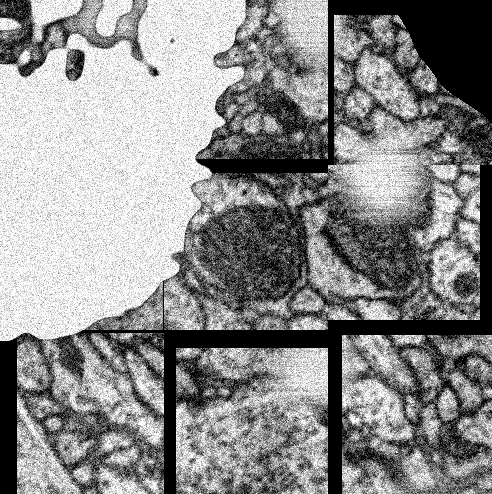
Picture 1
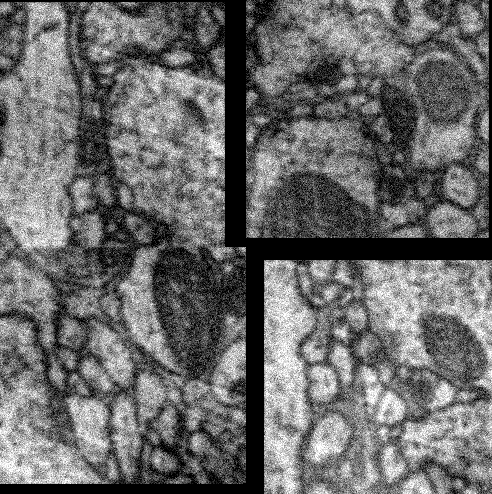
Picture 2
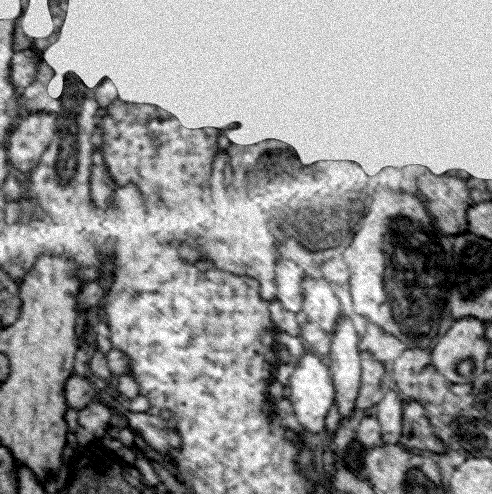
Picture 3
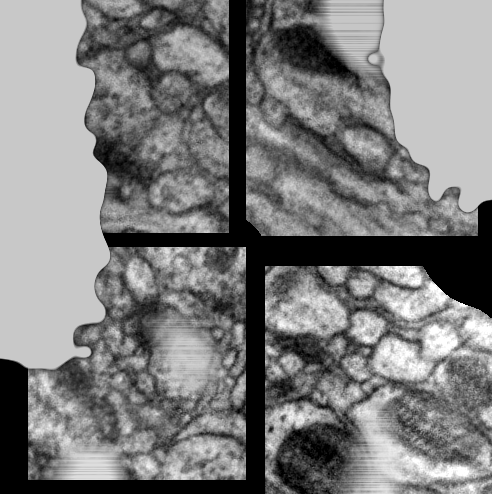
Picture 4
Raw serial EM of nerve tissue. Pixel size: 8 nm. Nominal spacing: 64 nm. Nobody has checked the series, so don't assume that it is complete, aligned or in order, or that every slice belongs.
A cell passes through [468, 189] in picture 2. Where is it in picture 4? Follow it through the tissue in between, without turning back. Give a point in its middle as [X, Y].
[367, 327]

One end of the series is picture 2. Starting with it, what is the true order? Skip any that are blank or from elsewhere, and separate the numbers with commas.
2, 3, 1, 4

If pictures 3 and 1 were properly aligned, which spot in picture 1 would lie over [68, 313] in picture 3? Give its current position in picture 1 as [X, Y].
[147, 491]

